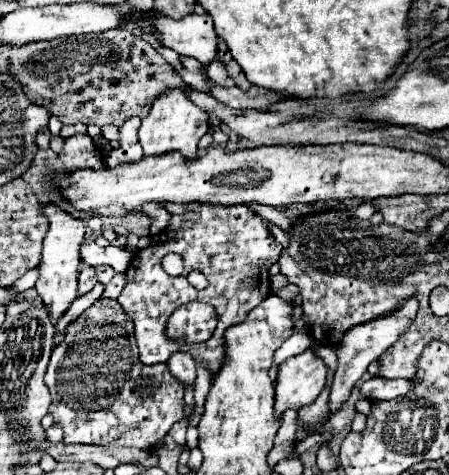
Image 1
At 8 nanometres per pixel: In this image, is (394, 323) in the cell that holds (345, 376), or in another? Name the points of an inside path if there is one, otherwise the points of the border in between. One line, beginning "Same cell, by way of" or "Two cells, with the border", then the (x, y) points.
Same cell, by way of (370, 352)

